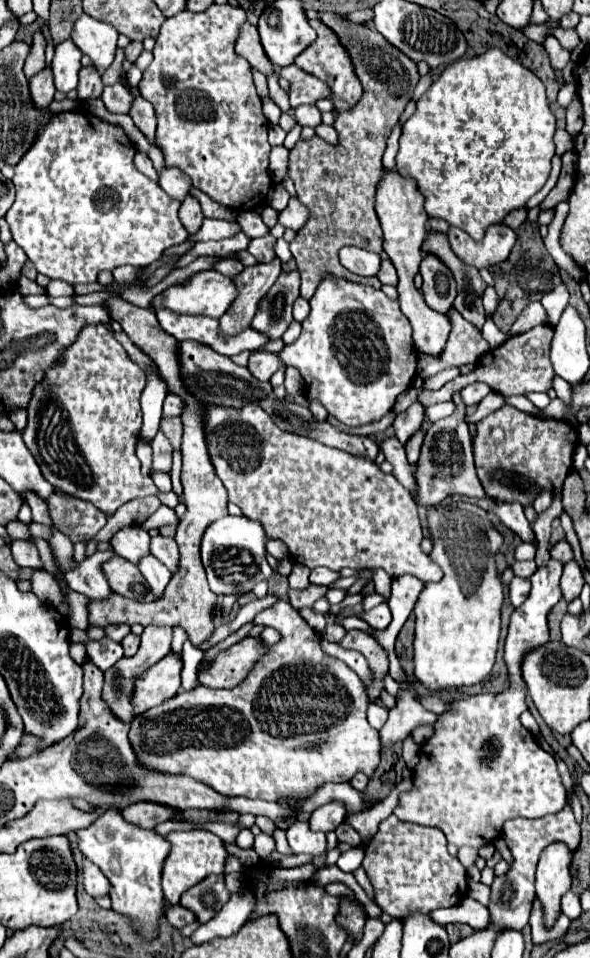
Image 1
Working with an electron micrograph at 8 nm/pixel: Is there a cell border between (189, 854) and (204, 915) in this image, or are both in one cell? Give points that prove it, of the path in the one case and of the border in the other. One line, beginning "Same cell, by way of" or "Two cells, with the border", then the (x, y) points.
Two cells, with the border (180, 904), (181, 895), (191, 889), (193, 885), (197, 885), (198, 882), (204, 881), (211, 875), (224, 875)

